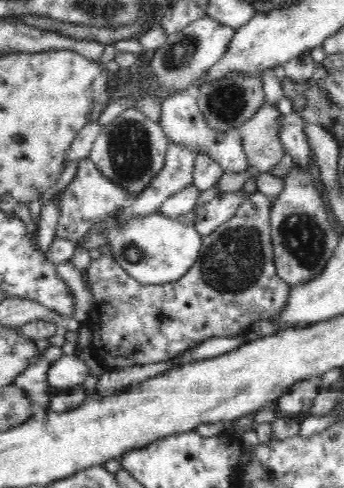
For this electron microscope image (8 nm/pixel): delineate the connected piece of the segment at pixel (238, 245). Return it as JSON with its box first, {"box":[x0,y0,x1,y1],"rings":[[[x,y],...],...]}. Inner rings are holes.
{"box":[86,190,290,372],"rings":[[[259,190],[238,207],[236,215],[212,234],[202,236],[197,261],[177,281],[164,285],[139,283],[128,275],[115,259],[107,254],[94,258],[87,269],[87,278],[94,299],[86,325],[92,331],[88,352],[108,372],[137,365],[172,360],[192,347],[212,338],[232,338],[246,333],[260,319],[271,319],[286,305],[290,286],[278,277],[273,260],[270,215],[273,201]]]}

